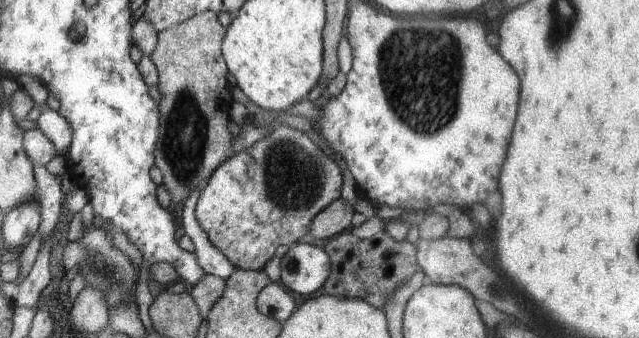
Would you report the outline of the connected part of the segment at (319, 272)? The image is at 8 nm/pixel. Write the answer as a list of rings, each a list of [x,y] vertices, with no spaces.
[[[296,243],[283,255],[281,282],[303,296],[311,296],[330,277],[331,262],[325,249]]]

